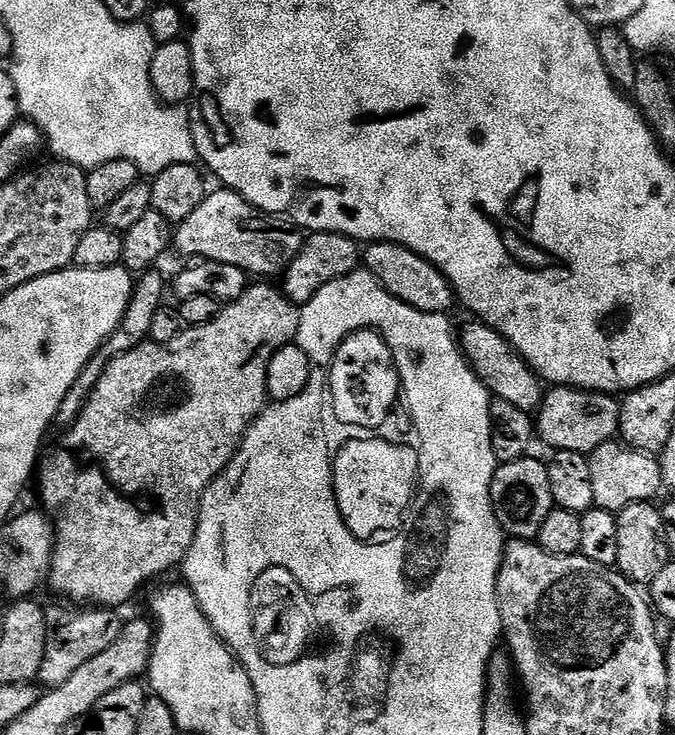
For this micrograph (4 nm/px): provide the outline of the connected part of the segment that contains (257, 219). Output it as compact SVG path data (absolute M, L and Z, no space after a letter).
M223 186L217 189L205 195L202 206L198 206L190 218L175 225L175 251L197 261L213 260L226 262L226 266L238 266L256 278L279 277L302 250L305 233L285 217L258 210L237 192Z

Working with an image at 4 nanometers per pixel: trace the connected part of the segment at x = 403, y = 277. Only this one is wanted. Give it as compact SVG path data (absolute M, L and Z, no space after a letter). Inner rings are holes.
M369 243L362 252L362 264L367 272L374 274L378 282L398 302L406 302L406 306L414 306L414 310L422 310L426 314L448 314L454 305L454 293L447 278L418 254L409 248L397 244Z

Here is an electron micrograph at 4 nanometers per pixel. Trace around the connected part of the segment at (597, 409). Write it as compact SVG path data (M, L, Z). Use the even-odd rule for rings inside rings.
M563 386L549 387L534 416L539 443L549 444L549 449L557 452L587 454L598 450L598 446L609 443L620 431L620 405L621 401L615 395L607 392L586 392L578 388L565 388Z

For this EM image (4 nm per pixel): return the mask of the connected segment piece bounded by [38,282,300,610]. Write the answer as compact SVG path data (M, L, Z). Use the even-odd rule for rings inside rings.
M253 283L232 304L223 305L213 320L206 322L206 326L197 328L185 327L177 334L177 337L165 344L145 342L121 356L115 356L106 366L102 378L98 378L98 386L90 394L90 398L84 404L84 408L77 414L72 427L63 433L64 441L56 444L52 449L39 457L38 480L40 476L40 500L43 507L54 517L56 529L56 545L52 555L52 569L48 572L47 583L52 584L56 592L69 596L71 603L76 606L95 606L98 608L119 609L119 604L132 600L140 592L140 587L147 580L168 572L172 567L179 565L184 555L190 550L190 546L196 537L196 523L200 517L200 499L204 492L223 474L228 463L234 458L234 454L240 449L240 443L248 432L248 427L256 421L257 416L264 411L269 403L268 387L266 386L266 374L270 366L270 358L282 350L282 346L293 343L296 331L300 325L300 308L288 301L279 287L271 288L271 283ZM96 464L104 471L108 484L96 488ZM96 500L104 508L112 511L112 516L105 520L96 520Z

